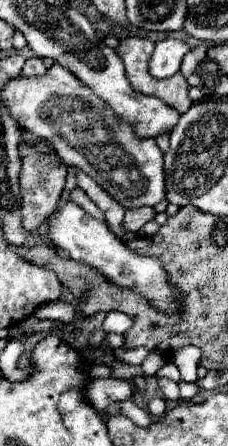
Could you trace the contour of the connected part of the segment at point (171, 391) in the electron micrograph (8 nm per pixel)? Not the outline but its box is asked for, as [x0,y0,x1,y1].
[158,379,180,401]

